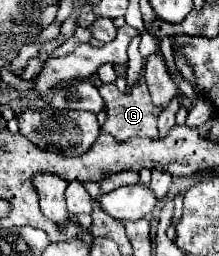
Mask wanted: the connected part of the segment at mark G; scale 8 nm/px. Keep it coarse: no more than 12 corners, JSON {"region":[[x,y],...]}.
{"region":[[104,84],[108,120],[102,132],[120,142],[158,140],[158,114],[148,84],[126,92]]}

